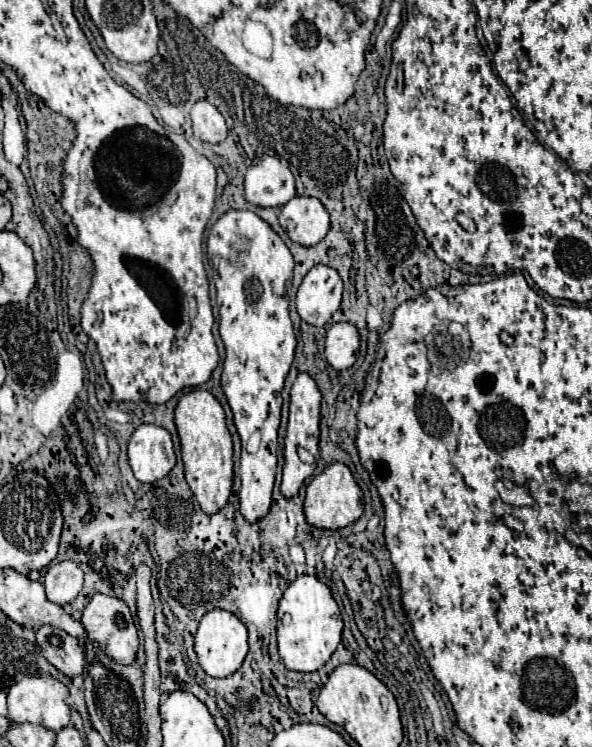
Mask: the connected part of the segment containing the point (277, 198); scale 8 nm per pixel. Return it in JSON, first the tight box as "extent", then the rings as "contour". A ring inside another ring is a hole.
{"extent":[245,155,295,207],"contour":[[[263,155],[245,173],[245,199],[257,207],[281,207],[295,197],[295,179],[277,157]]]}

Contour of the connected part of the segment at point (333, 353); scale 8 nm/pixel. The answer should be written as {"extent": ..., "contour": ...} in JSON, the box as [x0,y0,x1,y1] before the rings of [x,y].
{"extent":[325,323,359,369],"contour":[[[335,323],[325,337],[325,357],[327,363],[337,369],[349,369],[355,363],[359,351],[359,333],[351,323]]]}

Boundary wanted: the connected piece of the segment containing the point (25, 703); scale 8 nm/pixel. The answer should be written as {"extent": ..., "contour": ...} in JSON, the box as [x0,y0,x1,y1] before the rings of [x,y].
{"extent":[7,675,69,731],"contour":[[[25,675],[19,683],[15,683],[9,693],[7,693],[7,711],[9,711],[9,723],[31,723],[31,725],[39,725],[45,727],[49,731],[59,731],[63,727],[69,725],[69,703],[67,703],[67,687],[45,675]]]}

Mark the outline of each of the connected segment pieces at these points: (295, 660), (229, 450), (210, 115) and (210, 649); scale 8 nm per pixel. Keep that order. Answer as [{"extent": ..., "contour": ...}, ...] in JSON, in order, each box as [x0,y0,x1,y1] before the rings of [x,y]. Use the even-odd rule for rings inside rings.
[{"extent":[277,575,343,673],"contour":[[[301,575],[283,593],[277,609],[277,647],[285,667],[299,673],[321,669],[341,643],[343,619],[327,585],[317,577]]]},{"extent":[175,389,233,515],"contour":[[[193,389],[181,395],[175,407],[175,425],[181,443],[185,481],[203,513],[213,515],[225,507],[233,483],[233,443],[225,425],[223,407],[209,391]]]},{"extent":[191,101,227,143],"contour":[[[199,101],[193,105],[191,121],[193,121],[193,133],[201,141],[221,143],[227,139],[225,119],[209,101]]]},{"extent":[193,609,247,679],"contour":[[[213,609],[203,615],[197,627],[193,645],[195,645],[195,653],[197,653],[201,669],[211,677],[223,679],[233,675],[241,667],[247,655],[247,627],[235,615],[229,615],[229,611]]]}]

